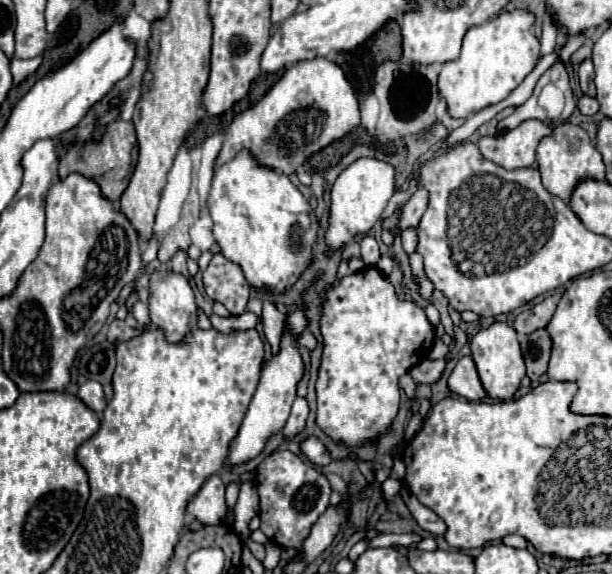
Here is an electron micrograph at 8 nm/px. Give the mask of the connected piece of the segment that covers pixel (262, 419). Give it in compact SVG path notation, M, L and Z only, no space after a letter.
M301 309L289 313L287 319L289 319L289 331L285 331L281 337L281 353L271 357L271 361L263 367L261 381L259 381L257 391L249 403L249 409L245 413L241 427L239 427L239 433L231 441L231 451L229 451L229 463L231 465L239 465L239 463L245 463L245 461L257 457L263 451L263 445L269 439L269 435L281 431L289 413L291 413L291 403L295 399L297 381L301 379L301 373L303 373L303 361L301 361L301 355L295 347L293 335L299 335L307 329L307 319L305 319Z

